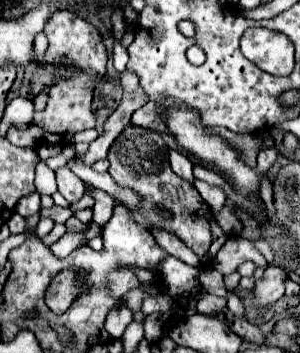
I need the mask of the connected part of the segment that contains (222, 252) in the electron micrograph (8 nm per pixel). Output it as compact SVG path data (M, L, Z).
M229 237L225 241L225 245L219 249L219 253L215 255L213 267L217 271L221 271L223 275L231 275L237 271L237 267L243 261L253 261L257 267L267 267L269 263L265 261L265 257L253 247L251 241L243 239L243 237Z

